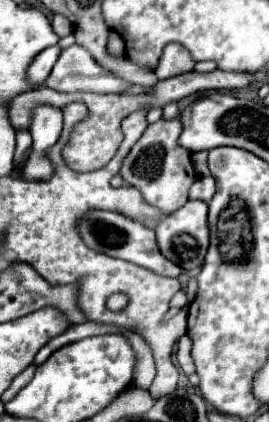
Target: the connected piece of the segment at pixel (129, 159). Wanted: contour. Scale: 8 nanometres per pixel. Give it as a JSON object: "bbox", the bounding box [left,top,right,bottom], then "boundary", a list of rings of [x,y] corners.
{"bbox":[121,119,195,215],"boundary":[[[161,119],[157,123],[151,123],[141,135],[141,139],[133,145],[121,167],[121,177],[125,179],[125,183],[137,187],[149,205],[159,207],[167,215],[177,211],[183,203],[187,203],[189,187],[195,181],[191,153],[179,147],[177,143],[179,133],[181,133],[179,119],[171,119],[171,121]]]}

